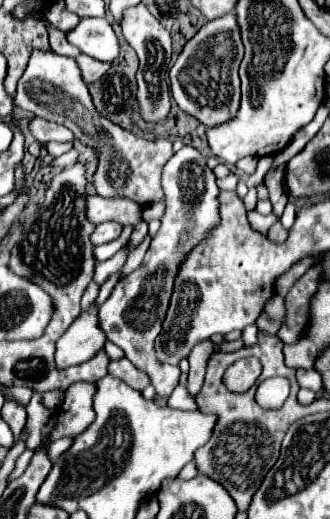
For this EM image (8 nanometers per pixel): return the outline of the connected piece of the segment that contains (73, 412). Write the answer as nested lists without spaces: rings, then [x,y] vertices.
[[[77,381],[65,391],[65,399],[55,413],[57,425],[55,425],[53,433],[45,439],[45,443],[55,441],[65,435],[77,437],[93,423],[93,419],[95,419],[95,411],[91,405],[93,393],[95,393],[95,385],[85,383],[85,381]]]

